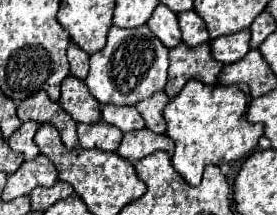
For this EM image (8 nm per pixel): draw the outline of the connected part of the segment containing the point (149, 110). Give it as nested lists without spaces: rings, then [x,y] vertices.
[[[159,91],[157,95],[151,95],[149,99],[143,99],[137,103],[137,111],[145,119],[145,127],[153,133],[165,133],[165,119],[163,119],[163,109],[169,103],[169,97]]]

